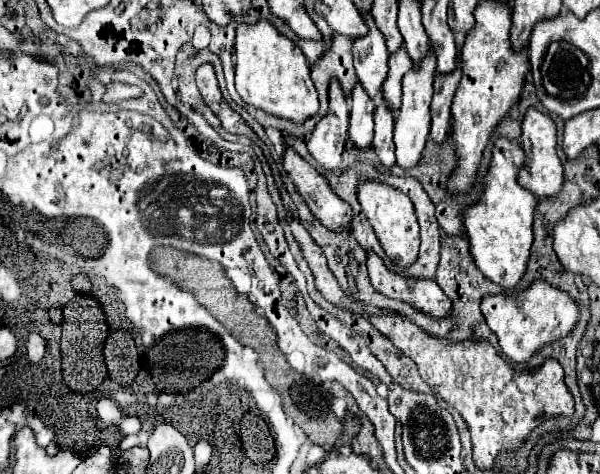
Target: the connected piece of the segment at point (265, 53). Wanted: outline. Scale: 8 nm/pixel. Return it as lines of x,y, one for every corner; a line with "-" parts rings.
266,18
236,28
236,90
246,104
294,122
304,122
318,112
318,94
302,50

